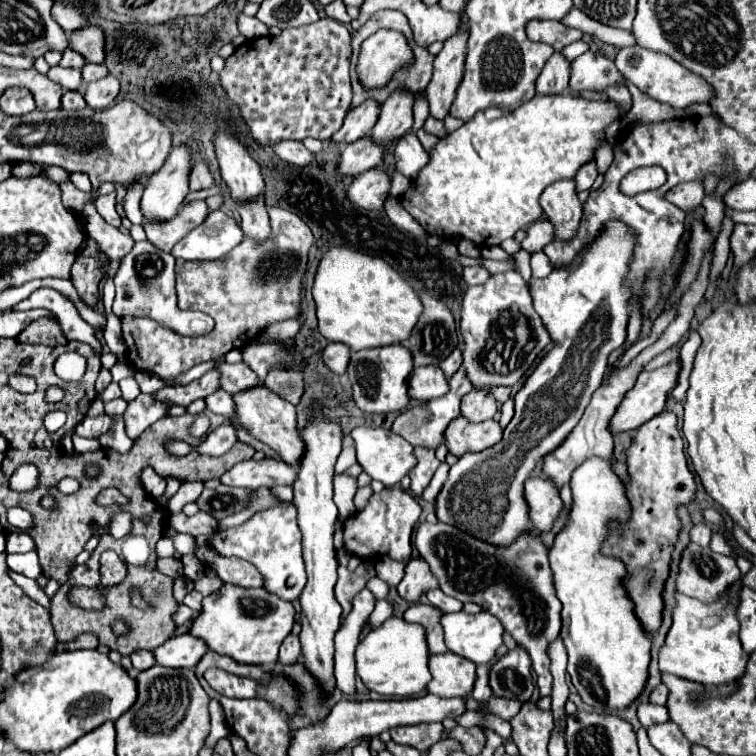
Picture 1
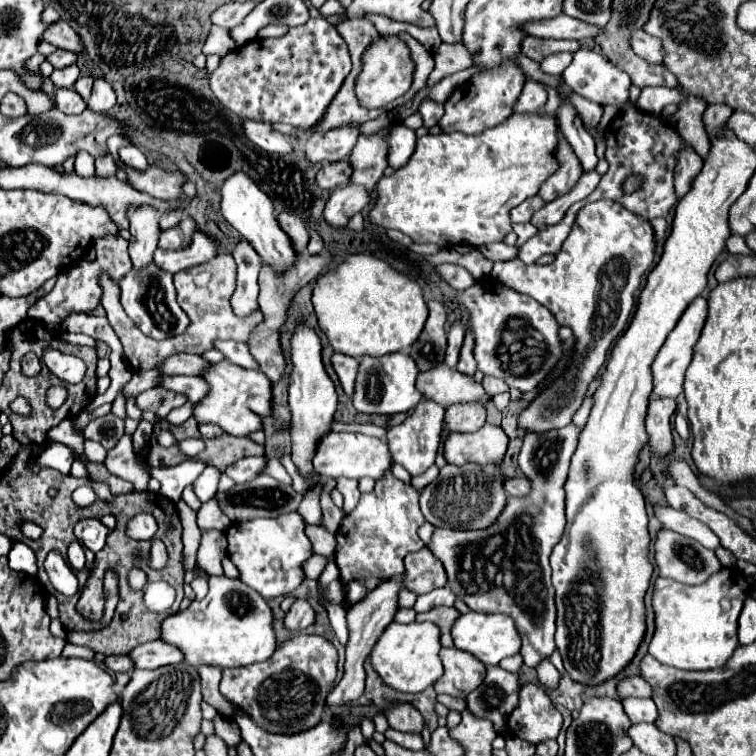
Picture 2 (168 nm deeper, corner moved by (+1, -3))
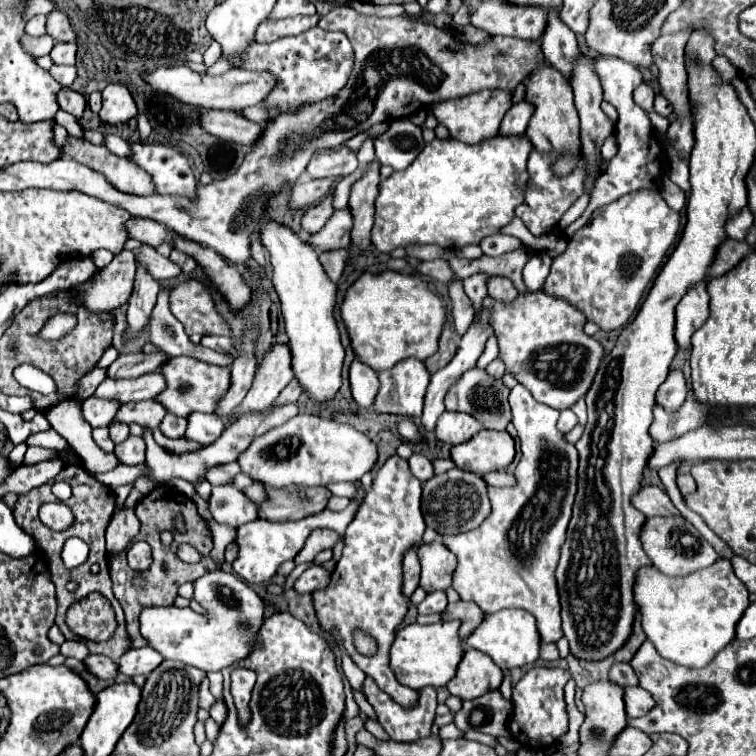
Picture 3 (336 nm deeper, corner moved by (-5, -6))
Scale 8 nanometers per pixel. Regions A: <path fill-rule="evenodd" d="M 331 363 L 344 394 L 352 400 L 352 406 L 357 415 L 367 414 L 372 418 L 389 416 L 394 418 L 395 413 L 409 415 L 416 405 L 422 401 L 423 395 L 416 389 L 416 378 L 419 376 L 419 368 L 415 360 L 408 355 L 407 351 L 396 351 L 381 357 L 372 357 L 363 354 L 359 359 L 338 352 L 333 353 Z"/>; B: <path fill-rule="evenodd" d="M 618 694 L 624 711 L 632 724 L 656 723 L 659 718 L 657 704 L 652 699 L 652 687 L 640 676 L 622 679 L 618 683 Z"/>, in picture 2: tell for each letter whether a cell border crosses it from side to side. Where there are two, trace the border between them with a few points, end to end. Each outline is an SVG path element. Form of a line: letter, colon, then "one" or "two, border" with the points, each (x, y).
A: two, border (359, 359), (355, 379), (351, 398)
B: two, border (651, 698), (629, 696), (621, 700)

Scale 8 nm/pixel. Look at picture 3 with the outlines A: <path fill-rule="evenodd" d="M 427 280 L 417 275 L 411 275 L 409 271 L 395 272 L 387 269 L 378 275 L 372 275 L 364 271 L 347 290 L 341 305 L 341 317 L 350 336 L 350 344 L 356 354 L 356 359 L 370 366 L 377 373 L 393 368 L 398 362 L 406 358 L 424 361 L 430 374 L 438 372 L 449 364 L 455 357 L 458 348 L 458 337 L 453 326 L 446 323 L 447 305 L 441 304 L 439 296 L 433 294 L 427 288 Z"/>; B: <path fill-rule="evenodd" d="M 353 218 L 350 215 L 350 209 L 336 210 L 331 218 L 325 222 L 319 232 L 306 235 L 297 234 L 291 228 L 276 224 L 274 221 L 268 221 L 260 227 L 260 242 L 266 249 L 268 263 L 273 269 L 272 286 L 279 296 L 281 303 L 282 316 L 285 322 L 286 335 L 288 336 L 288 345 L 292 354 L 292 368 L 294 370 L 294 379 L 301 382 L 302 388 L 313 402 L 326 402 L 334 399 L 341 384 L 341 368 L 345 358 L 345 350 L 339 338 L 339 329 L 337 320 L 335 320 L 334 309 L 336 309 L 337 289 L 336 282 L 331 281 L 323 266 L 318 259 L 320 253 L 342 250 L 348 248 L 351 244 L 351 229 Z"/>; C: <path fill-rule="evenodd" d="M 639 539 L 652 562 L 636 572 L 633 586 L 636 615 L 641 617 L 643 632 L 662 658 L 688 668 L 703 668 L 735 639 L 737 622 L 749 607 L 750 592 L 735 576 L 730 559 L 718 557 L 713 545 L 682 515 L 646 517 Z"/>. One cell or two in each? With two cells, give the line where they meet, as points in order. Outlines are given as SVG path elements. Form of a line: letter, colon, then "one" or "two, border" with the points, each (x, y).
A: two, border (446, 323), (441, 329), (437, 349), (424, 361)
B: two, border (303, 236), (302, 238), (318, 254)
C: two, border (718, 557), (708, 566), (677, 576), (668, 575), (652, 565)

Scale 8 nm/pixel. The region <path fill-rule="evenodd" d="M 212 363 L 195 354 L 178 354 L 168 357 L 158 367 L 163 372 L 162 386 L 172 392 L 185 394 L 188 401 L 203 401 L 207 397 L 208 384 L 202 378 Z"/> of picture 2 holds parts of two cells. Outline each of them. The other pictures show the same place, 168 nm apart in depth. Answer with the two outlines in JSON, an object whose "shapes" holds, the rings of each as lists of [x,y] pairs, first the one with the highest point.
{"shapes":[[[[178,354],[168,357],[161,366],[158,367],[163,374],[182,374],[187,376],[197,376],[203,378],[204,373],[211,368],[212,363],[195,354]]],[[[164,374],[162,386],[172,392],[187,395],[188,401],[193,402],[193,404],[203,401],[209,390],[207,381],[201,377],[182,374]]]]}

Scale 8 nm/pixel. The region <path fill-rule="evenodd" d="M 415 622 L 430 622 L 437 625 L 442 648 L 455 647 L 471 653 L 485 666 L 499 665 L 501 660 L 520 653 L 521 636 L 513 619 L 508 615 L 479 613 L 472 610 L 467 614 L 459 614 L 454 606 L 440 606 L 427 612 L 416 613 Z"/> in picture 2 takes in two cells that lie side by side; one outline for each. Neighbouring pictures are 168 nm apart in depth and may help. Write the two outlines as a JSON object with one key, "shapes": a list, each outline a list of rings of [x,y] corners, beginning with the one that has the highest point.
{"shapes":[[[[440,606],[427,612],[416,613],[415,622],[430,622],[437,625],[442,648],[453,648],[451,627],[458,617],[460,617],[459,611],[454,606]]],[[[469,610],[467,614],[460,614],[451,627],[454,647],[477,657],[485,666],[499,665],[501,660],[520,653],[521,636],[516,625],[508,615],[501,613],[479,613]]]]}

